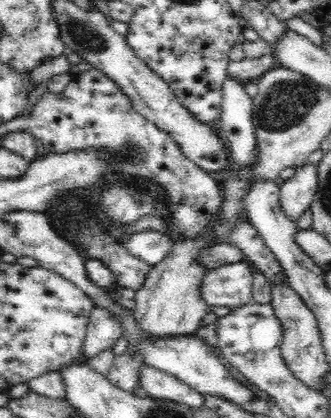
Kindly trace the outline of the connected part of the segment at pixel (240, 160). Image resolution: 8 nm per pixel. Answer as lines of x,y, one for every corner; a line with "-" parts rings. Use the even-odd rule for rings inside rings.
227,77
222,84
222,111
218,130
229,150
229,161
238,169
254,161
254,126
252,126
253,101
243,83

